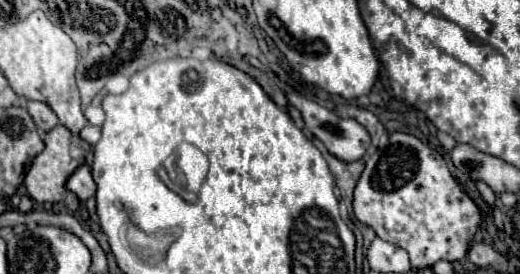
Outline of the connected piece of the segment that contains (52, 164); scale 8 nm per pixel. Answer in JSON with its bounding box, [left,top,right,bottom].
[24,126,80,212]

